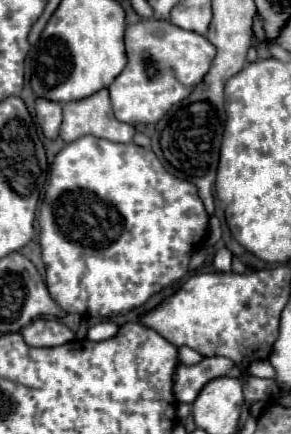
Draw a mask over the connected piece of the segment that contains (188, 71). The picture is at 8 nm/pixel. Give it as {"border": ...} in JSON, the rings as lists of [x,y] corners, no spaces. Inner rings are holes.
{"border":[[[142,19],[128,25],[124,41],[128,65],[108,89],[116,119],[128,125],[160,121],[160,117],[164,117],[172,105],[180,103],[184,97],[188,97],[188,93],[192,93],[216,55],[216,47],[206,37],[158,19]]]}

